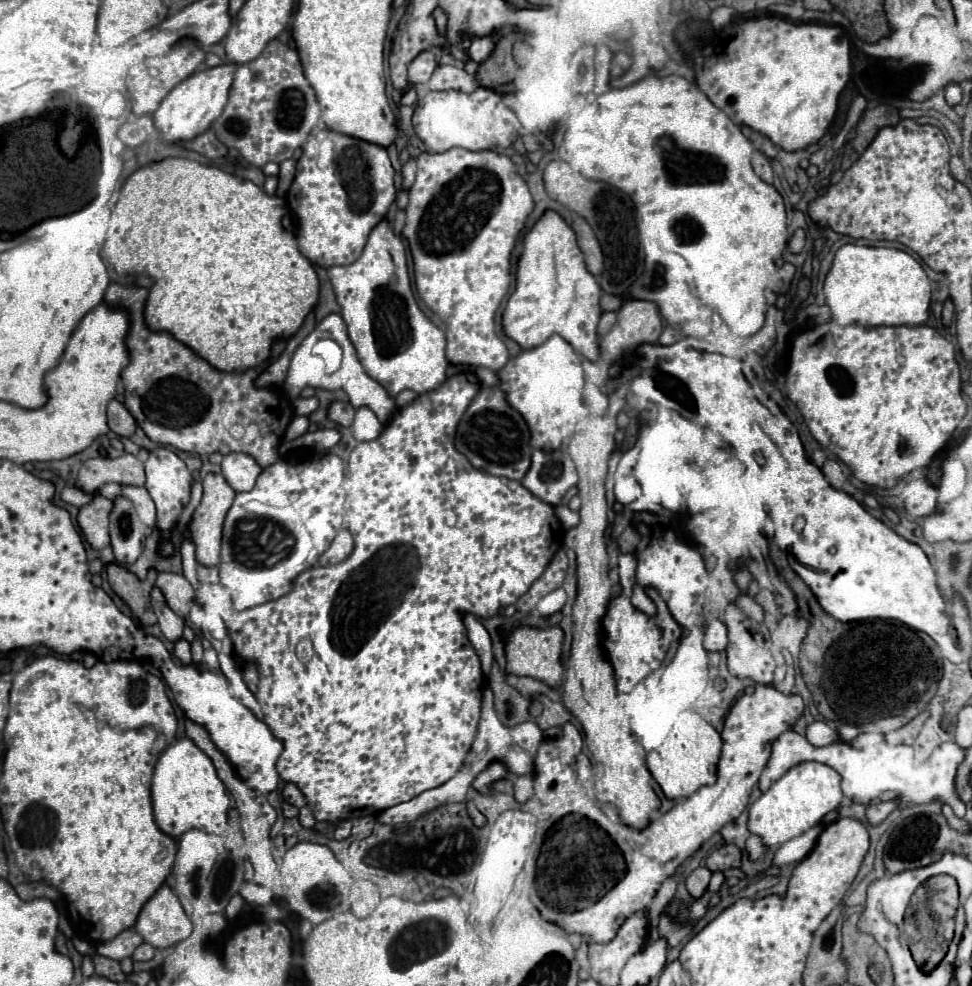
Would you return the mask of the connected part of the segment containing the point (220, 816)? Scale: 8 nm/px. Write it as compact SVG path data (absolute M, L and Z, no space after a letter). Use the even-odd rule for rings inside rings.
M189 739L173 741L159 757L153 773L153 813L159 829L171 837L179 837L189 829L223 835L227 829L229 797L223 781L217 777L213 761Z

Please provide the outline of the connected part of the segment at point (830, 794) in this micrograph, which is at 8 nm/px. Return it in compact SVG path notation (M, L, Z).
M805 761L791 767L781 779L777 779L749 809L749 831L761 835L767 849L773 853L777 845L803 835L815 827L827 813L835 811L843 799L841 775L823 763Z

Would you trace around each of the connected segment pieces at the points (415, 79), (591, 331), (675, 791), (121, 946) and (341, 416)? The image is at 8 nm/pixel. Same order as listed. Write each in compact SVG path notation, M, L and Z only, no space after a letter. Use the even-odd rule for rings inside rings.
M423 51L421 55L417 55L417 59L413 59L409 63L409 81L413 85L417 83L427 83L435 71L437 63L435 63L435 57L431 51Z
M547 211L539 219L539 223L525 235L523 253L517 263L517 287L507 301L503 313L503 329L523 349L539 347L541 343L545 343L545 339L549 339L549 335L557 333L565 341L573 343L573 349L577 353L581 353L589 361L595 361L599 355L599 297L601 287L585 267L573 229L555 211Z
M685 713L671 737L647 757L647 767L669 799L693 795L703 785L713 785L717 779L717 761L721 755L721 735L695 713Z
M127 929L123 933L119 933L115 939L105 941L101 945L97 945L97 953L115 961L121 961L123 957L131 957L133 951L143 943L143 939L137 935L137 931Z
M335 401L335 403L329 407L329 419L333 419L333 421L339 423L339 425L349 427L349 425L353 423L353 417L355 417L355 409L351 409L349 403Z

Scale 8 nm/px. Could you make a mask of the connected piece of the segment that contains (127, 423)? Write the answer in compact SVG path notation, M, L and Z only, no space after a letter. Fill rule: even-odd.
M111 399L107 405L107 423L109 423L109 429L121 437L131 437L137 429L133 415L117 399Z

